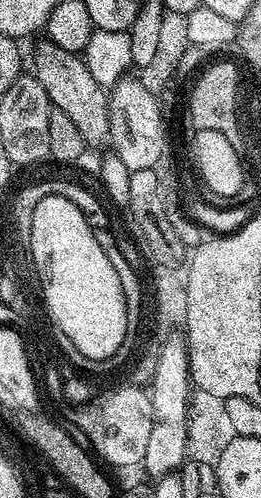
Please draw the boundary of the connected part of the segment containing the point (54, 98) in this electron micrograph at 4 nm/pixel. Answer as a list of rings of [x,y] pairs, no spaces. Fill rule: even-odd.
[[[42,39],[38,50],[34,53],[32,76],[40,83],[40,87],[44,87],[44,91],[48,91],[51,106],[64,111],[64,115],[72,119],[72,123],[86,140],[87,146],[102,144],[105,146],[109,142],[110,105],[107,90],[92,79],[88,67],[79,54],[64,51],[62,47],[56,47],[48,39]]]

